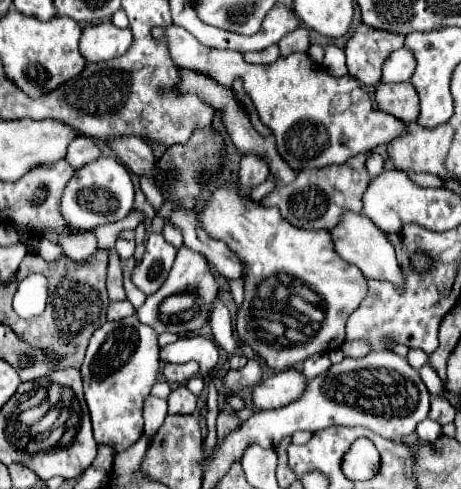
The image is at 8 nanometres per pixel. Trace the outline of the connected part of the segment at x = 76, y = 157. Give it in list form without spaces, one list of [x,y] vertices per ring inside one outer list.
[[[79,135],[79,137],[69,145],[67,151],[69,151],[69,153],[67,153],[67,161],[69,161],[75,169],[77,169],[77,167],[83,167],[83,165],[87,165],[89,161],[93,161],[95,157],[103,155],[101,149],[97,147],[97,143],[95,143],[93,139],[89,139],[89,137],[83,137],[83,135]]]

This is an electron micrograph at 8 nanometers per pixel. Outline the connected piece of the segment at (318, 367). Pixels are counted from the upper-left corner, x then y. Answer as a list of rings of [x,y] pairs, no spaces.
[[[321,353],[321,355],[311,355],[303,361],[303,373],[307,373],[307,377],[317,377],[321,375],[323,371],[327,371],[331,367],[331,361],[329,361],[329,355],[327,353]]]

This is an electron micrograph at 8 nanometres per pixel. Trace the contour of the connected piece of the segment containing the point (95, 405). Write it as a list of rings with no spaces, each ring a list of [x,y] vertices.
[[[137,315],[125,317],[121,321],[107,321],[103,327],[99,327],[87,347],[85,361],[81,367],[81,379],[83,379],[83,391],[85,391],[85,401],[89,405],[91,421],[93,421],[93,433],[97,443],[113,445],[117,453],[125,451],[131,447],[141,435],[143,435],[143,401],[151,393],[153,383],[157,381],[161,367],[159,359],[159,345],[157,345],[157,333],[155,329],[139,323]]]

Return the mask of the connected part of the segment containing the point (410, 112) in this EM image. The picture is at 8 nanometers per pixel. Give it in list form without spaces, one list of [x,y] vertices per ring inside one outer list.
[[[381,83],[375,91],[379,111],[385,111],[405,123],[419,117],[419,95],[411,83]]]

